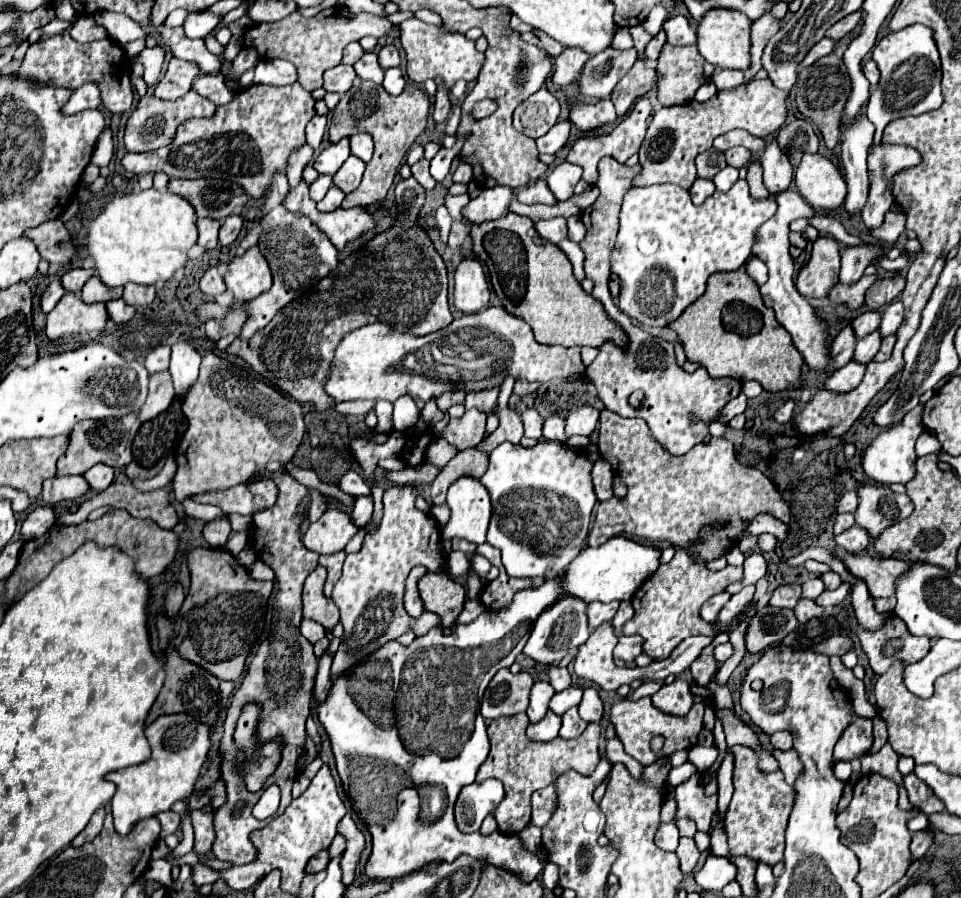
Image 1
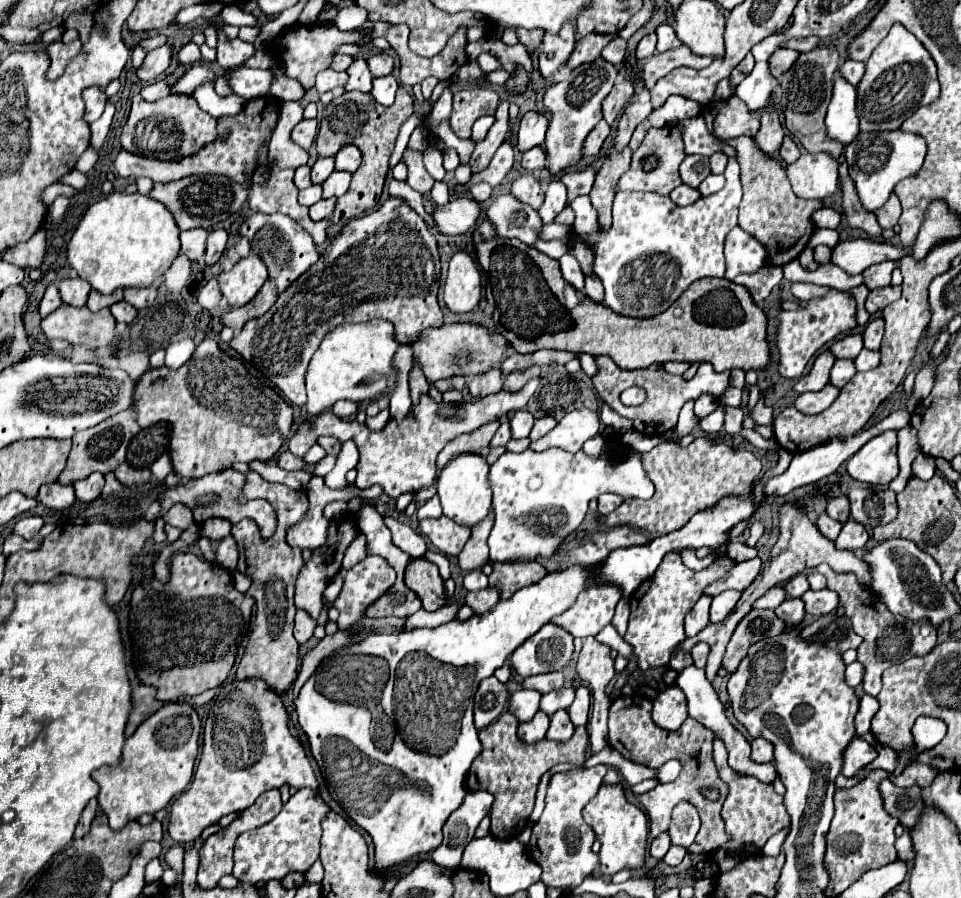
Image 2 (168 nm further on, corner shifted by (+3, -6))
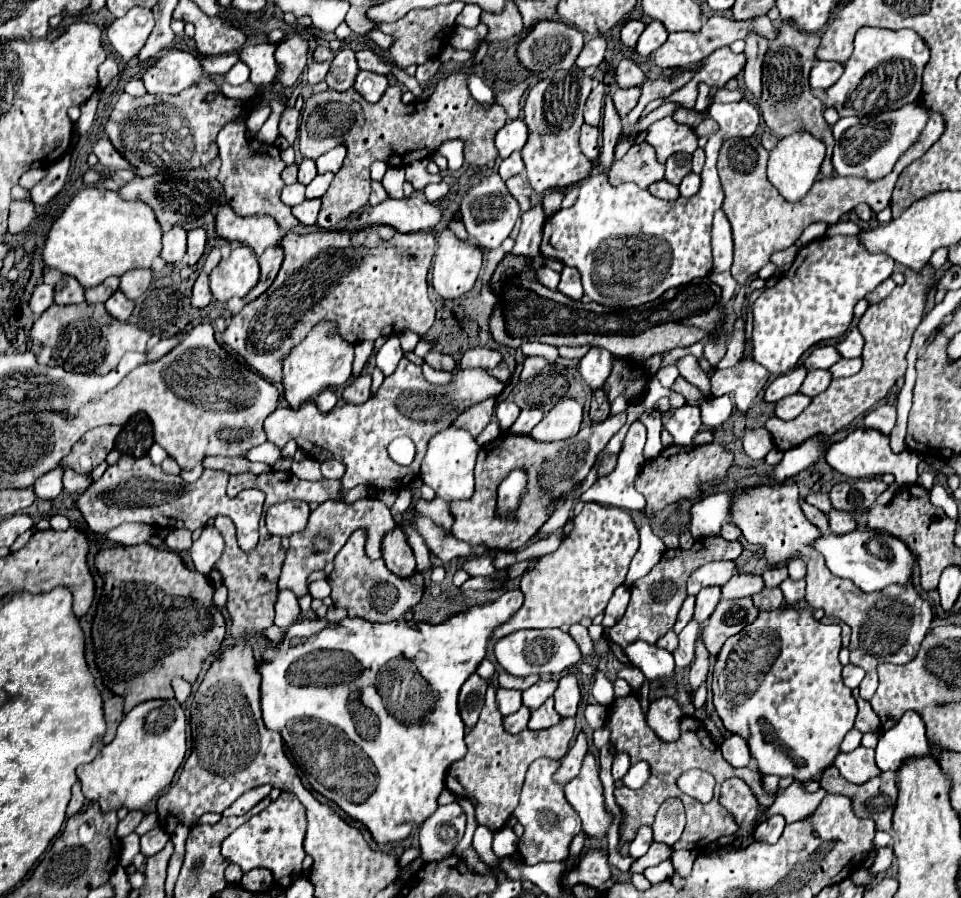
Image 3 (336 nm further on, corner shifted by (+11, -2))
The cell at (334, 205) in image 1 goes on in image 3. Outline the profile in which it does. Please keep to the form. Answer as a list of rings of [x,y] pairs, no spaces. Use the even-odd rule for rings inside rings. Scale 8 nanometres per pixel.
[[[313,198],[313,200],[305,200],[301,204],[297,204],[293,208],[293,214],[295,218],[305,224],[305,226],[311,226],[317,222],[317,214],[319,214],[319,208],[321,208],[321,198]]]

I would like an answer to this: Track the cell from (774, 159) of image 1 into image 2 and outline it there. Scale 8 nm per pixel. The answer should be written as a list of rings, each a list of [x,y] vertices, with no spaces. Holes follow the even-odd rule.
[[[771,110],[761,114],[761,128],[755,136],[755,142],[759,144],[759,148],[769,154],[769,156],[777,156],[781,140],[783,140],[783,128],[779,124],[779,110]]]

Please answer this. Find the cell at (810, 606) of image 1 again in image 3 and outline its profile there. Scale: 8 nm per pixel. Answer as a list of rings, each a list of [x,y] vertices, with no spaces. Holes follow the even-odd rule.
[[[763,588],[757,596],[753,596],[753,604],[765,612],[781,608],[783,602],[785,602],[785,598],[783,598],[783,592],[779,588]]]

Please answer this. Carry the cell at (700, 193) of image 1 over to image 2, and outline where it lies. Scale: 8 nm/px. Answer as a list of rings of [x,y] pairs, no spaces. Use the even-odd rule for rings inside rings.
[[[685,184],[673,188],[673,192],[669,194],[669,198],[679,204],[679,206],[687,206],[687,204],[693,204],[697,198],[701,198],[701,194],[695,190],[695,188],[689,188]]]

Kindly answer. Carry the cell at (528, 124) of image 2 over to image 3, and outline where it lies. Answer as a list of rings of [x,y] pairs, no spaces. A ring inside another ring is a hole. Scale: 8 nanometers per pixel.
[[[521,118],[507,122],[495,134],[495,146],[497,146],[501,158],[507,158],[511,152],[521,150],[527,144],[527,140],[529,140],[529,128]]]

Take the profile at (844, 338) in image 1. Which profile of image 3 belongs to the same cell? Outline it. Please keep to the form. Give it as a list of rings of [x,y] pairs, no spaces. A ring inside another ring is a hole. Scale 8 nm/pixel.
[[[803,366],[795,368],[793,372],[789,372],[789,374],[785,374],[785,376],[777,376],[777,378],[769,384],[769,388],[767,388],[767,392],[765,392],[765,400],[767,400],[767,402],[777,402],[777,400],[781,400],[781,398],[785,398],[785,396],[789,396],[789,394],[799,392],[799,388],[801,388],[805,376],[807,376],[807,370],[805,370]]]

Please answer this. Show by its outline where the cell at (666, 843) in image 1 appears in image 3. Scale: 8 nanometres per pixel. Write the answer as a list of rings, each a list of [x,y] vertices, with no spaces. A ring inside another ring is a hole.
[[[645,826],[645,828],[641,828],[641,830],[637,832],[635,840],[631,842],[629,854],[631,854],[633,858],[639,858],[639,856],[643,856],[643,854],[649,850],[651,844],[653,844],[653,830],[651,830],[651,826]]]

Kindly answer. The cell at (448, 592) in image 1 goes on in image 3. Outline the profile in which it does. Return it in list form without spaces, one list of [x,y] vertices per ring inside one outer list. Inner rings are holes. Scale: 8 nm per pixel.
[[[397,526],[393,532],[389,532],[389,536],[385,536],[383,540],[383,558],[387,568],[401,578],[411,578],[413,574],[417,574],[417,562],[415,562],[415,554],[407,544],[407,536],[403,534],[403,530]]]

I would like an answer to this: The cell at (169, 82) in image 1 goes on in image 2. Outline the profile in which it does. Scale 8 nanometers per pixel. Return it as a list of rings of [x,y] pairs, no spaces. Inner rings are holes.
[[[157,80],[157,82],[151,82],[147,84],[143,90],[141,90],[141,96],[147,100],[147,102],[155,102],[159,98],[165,98],[169,96],[169,84],[165,80]]]

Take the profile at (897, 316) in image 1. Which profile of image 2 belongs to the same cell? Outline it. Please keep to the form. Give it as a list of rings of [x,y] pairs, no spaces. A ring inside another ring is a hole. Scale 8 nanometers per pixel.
[[[873,318],[863,330],[863,348],[879,350],[883,338],[883,318]]]

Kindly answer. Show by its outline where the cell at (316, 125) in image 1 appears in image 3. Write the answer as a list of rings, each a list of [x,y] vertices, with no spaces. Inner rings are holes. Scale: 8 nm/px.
[[[285,110],[279,122],[279,132],[289,140],[289,144],[295,142],[299,132],[299,112],[297,110]]]

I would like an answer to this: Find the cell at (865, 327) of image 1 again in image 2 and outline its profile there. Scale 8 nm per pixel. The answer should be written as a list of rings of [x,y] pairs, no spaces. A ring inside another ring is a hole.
[[[849,334],[837,342],[833,342],[829,346],[829,350],[833,352],[833,356],[837,360],[845,358],[845,360],[853,360],[861,350],[863,350],[863,340],[861,340],[861,334]]]

